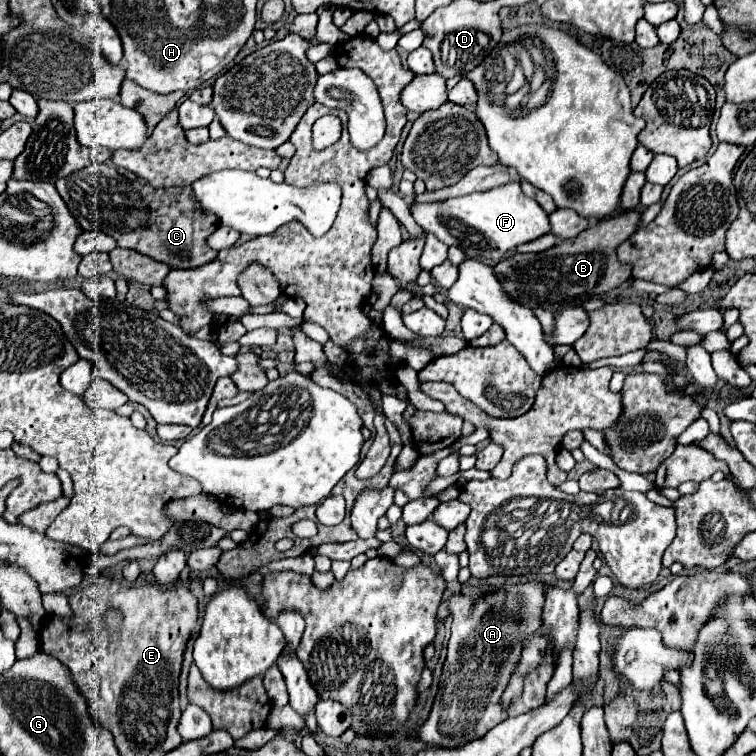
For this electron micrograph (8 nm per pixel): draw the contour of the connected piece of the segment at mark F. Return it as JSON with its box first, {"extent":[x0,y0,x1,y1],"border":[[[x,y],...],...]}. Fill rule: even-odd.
{"extent":[410,182,550,262],"border":[[[508,182],[488,192],[470,194],[462,198],[450,198],[438,204],[414,204],[410,206],[414,220],[440,242],[458,246],[468,258],[498,262],[508,250],[536,240],[550,232],[548,214],[538,206],[536,200],[524,196],[520,182]]]}

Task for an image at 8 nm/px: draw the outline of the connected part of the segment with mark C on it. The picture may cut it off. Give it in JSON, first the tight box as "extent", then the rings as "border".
{"extent":[56,164,218,268],"border":[[[90,164],[78,172],[72,172],[66,178],[60,178],[56,182],[56,190],[82,230],[102,230],[110,234],[122,248],[132,248],[140,254],[168,264],[170,268],[194,268],[216,258],[216,252],[212,248],[206,248],[204,240],[206,236],[210,236],[210,232],[216,230],[218,222],[214,220],[214,216],[202,216],[198,202],[190,196],[190,186],[152,188],[142,180],[130,180],[122,176],[116,168],[110,168],[108,164]]]}

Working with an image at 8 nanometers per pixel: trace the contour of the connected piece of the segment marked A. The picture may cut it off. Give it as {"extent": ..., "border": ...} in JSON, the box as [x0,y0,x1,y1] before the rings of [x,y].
{"extent":[418,582,554,746],"border":[[[542,582],[512,584],[500,588],[494,592],[494,596],[486,596],[486,600],[478,600],[478,604],[466,600],[463,594],[450,596],[448,608],[454,620],[452,636],[448,640],[448,656],[430,718],[418,730],[420,740],[434,746],[464,744],[466,740],[484,736],[504,718],[530,712],[544,704],[546,684],[554,674],[554,664],[550,664],[550,660],[526,676],[524,694],[512,704],[512,708],[508,708],[506,714],[500,708],[500,696],[510,680],[514,664],[518,662],[518,648],[522,648],[522,640],[526,640],[526,636],[538,628],[538,612],[542,612],[542,588],[546,588]]]}

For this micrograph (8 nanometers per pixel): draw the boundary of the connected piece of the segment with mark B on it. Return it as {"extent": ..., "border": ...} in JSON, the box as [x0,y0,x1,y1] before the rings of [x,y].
{"extent":[494,212,640,312],"border":[[[624,212],[618,218],[600,220],[588,230],[580,232],[574,240],[560,242],[538,254],[520,254],[512,252],[506,260],[494,266],[496,274],[502,274],[504,292],[518,304],[528,308],[544,308],[558,312],[564,308],[578,308],[582,302],[598,298],[630,278],[630,266],[620,264],[614,256],[614,250],[620,242],[628,240],[636,230],[640,212]]]}

